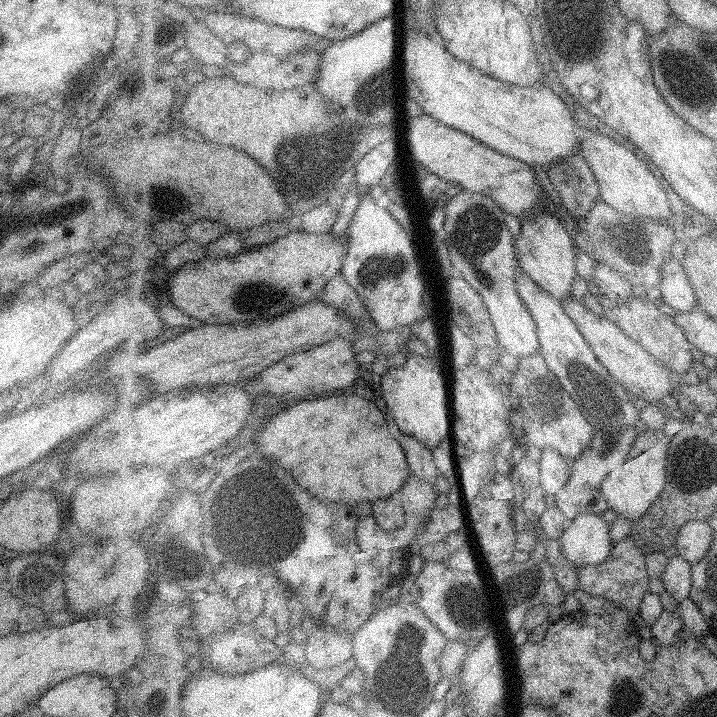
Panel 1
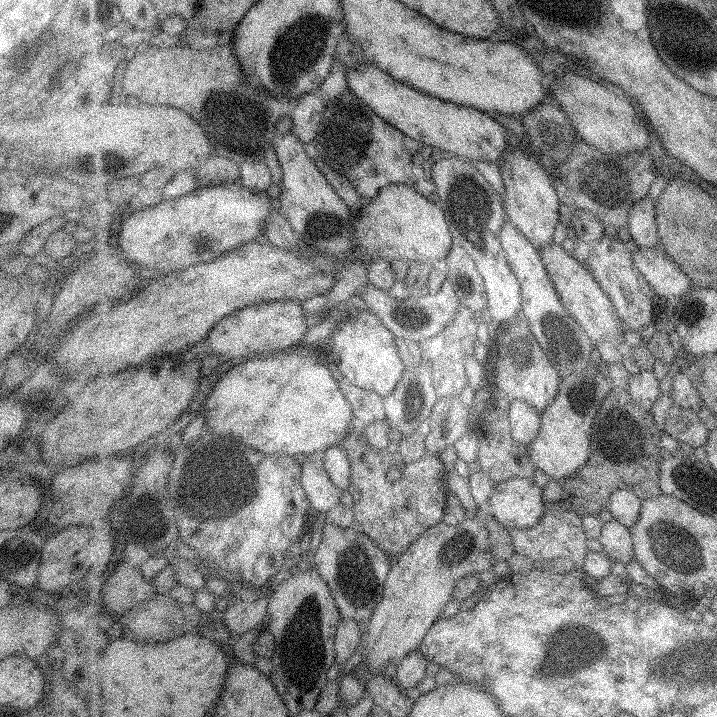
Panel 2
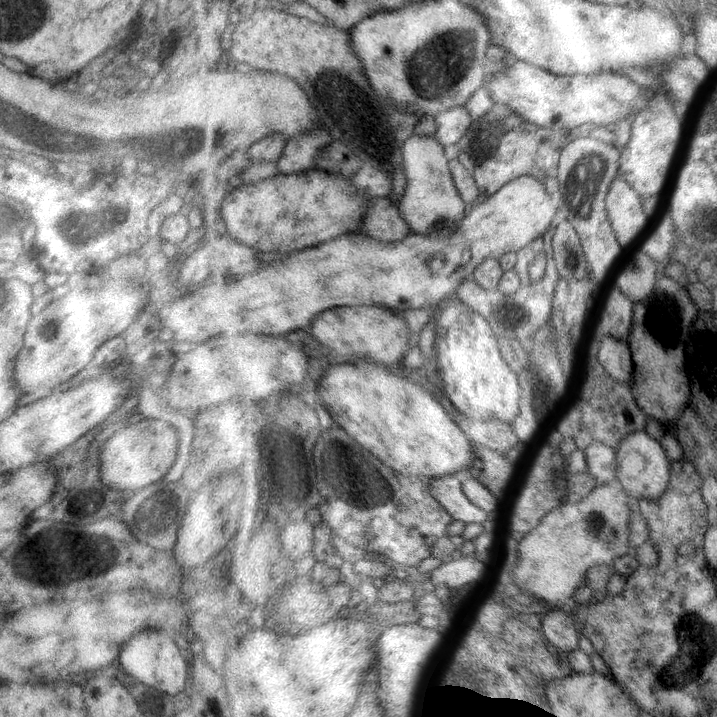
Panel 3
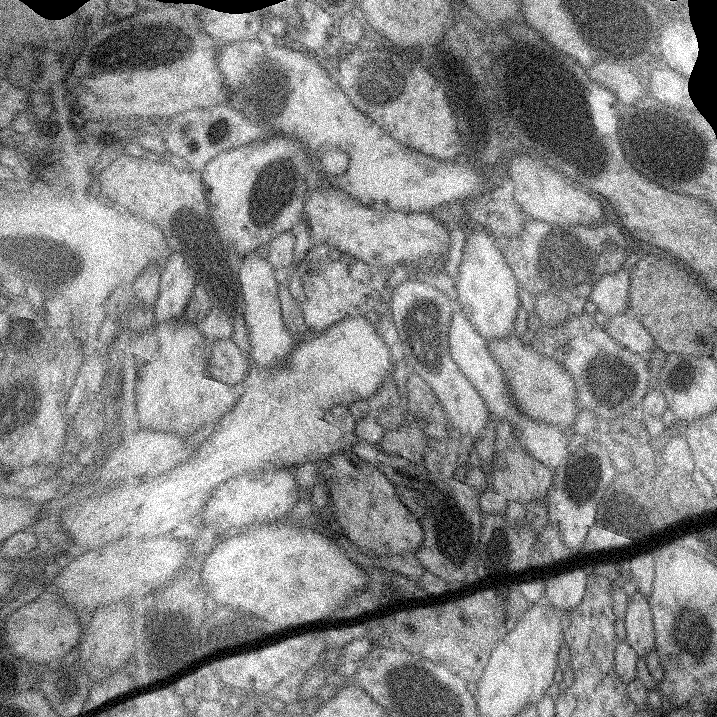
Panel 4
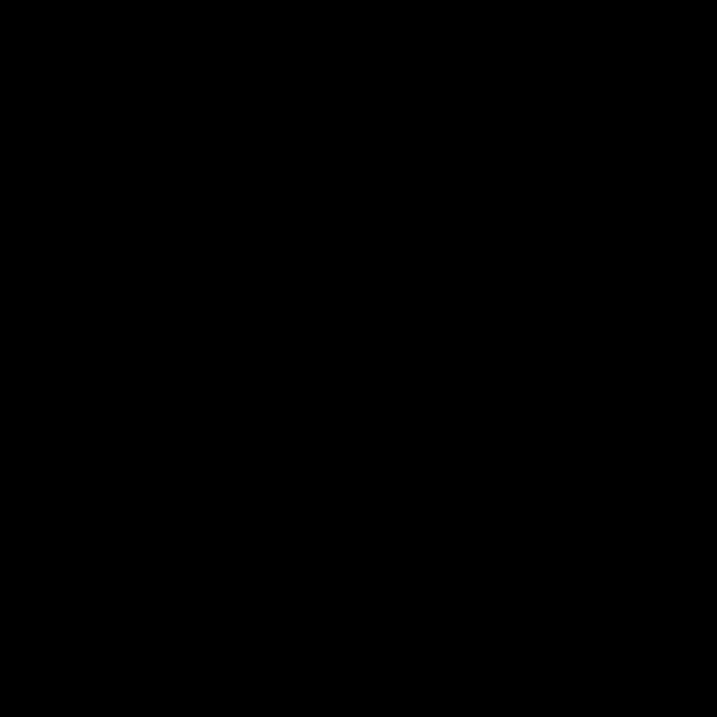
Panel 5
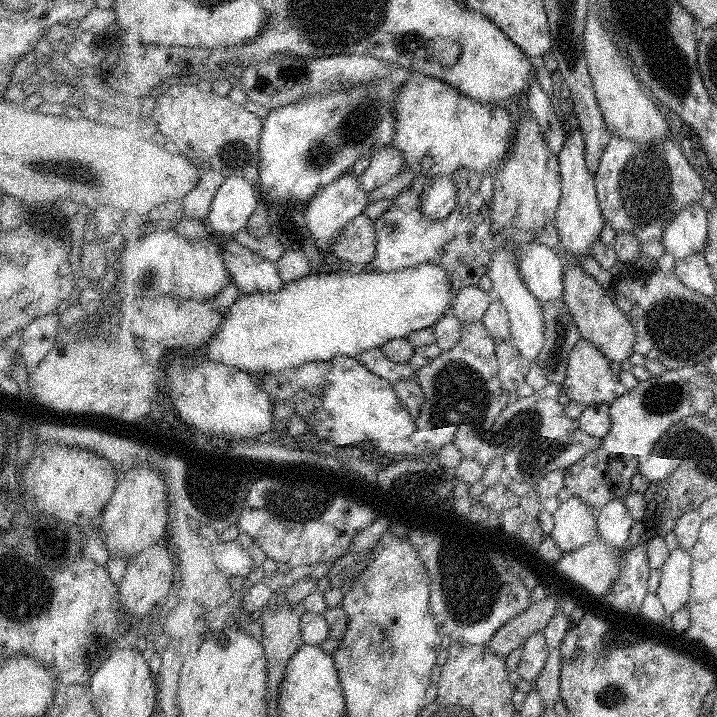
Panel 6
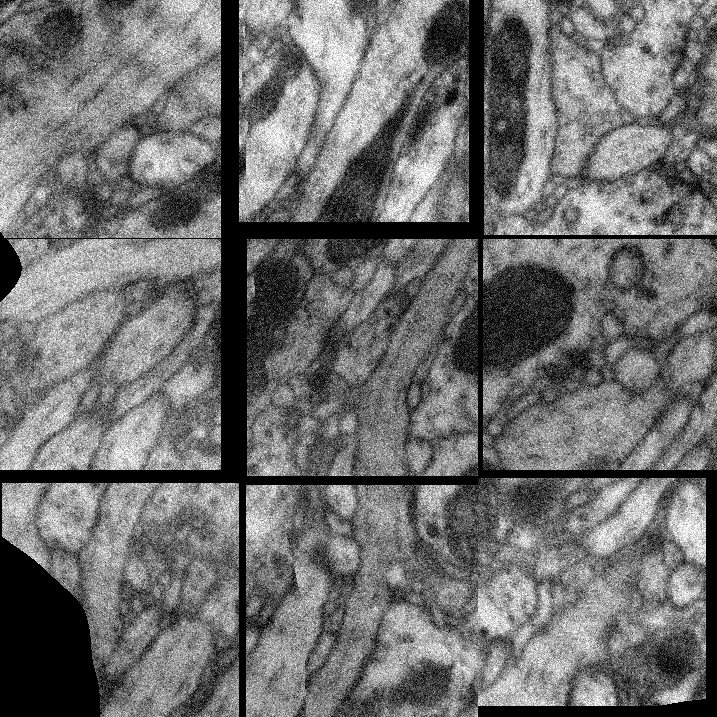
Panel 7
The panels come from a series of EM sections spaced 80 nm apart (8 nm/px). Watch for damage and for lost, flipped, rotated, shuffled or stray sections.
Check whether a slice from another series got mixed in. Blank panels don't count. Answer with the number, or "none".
7

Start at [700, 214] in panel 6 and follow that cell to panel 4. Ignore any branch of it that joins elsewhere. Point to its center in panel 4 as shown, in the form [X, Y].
[612, 294]

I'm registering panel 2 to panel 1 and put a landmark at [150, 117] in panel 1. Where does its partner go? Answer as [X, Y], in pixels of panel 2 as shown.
[97, 91]

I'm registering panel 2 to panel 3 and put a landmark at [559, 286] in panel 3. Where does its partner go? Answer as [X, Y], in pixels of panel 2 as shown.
[453, 304]

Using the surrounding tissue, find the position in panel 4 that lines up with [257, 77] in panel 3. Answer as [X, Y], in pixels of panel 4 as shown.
[131, 216]

